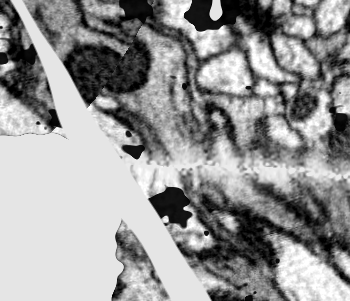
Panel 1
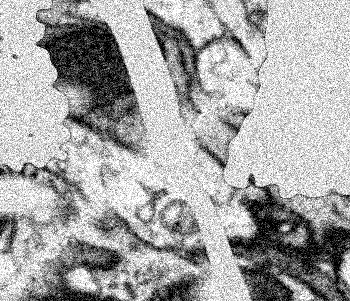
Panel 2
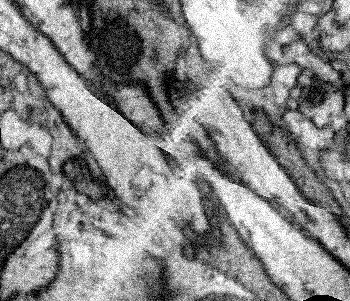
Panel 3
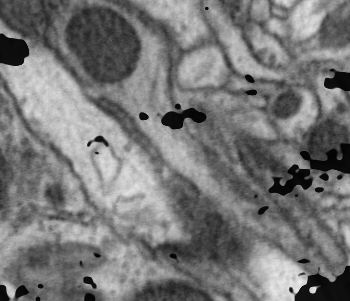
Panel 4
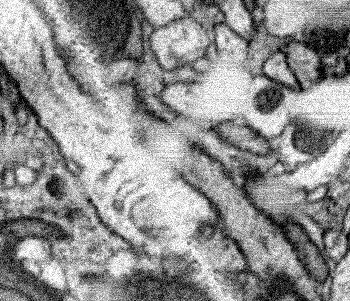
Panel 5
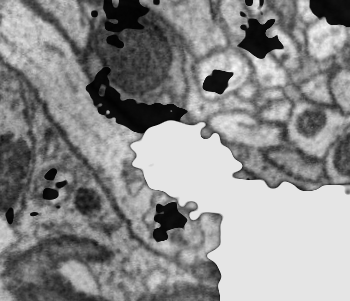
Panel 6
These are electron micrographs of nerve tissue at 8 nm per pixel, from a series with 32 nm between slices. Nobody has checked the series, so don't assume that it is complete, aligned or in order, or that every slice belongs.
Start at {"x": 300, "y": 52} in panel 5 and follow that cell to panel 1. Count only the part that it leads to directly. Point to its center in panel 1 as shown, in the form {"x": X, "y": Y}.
{"x": 349, "y": 107}

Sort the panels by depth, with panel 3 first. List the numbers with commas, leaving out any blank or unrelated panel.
3, 1, 4, 2, 6, 5

